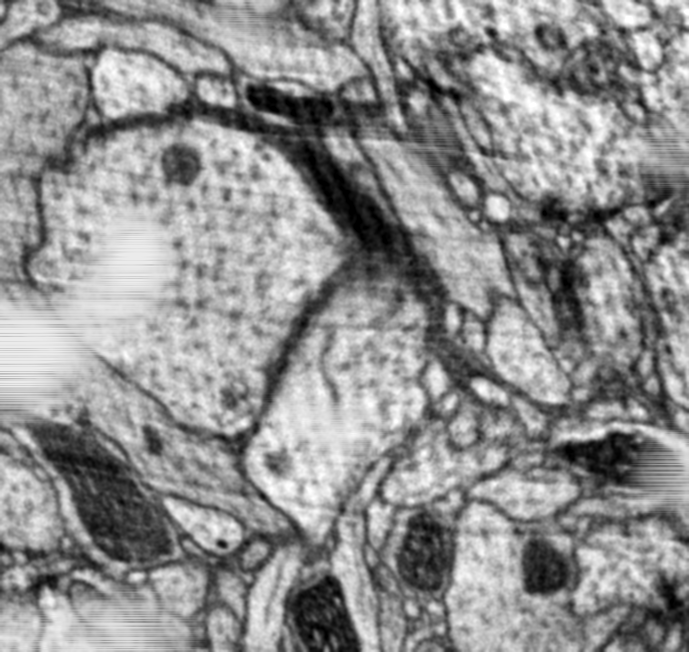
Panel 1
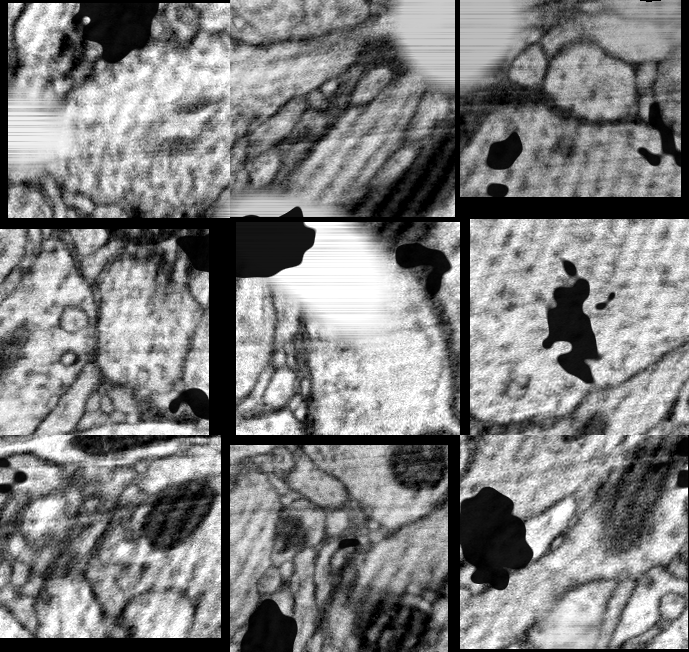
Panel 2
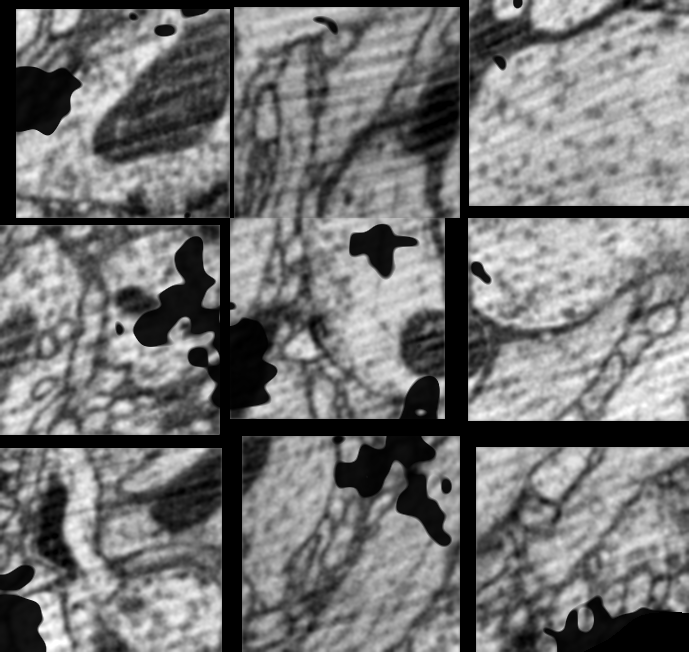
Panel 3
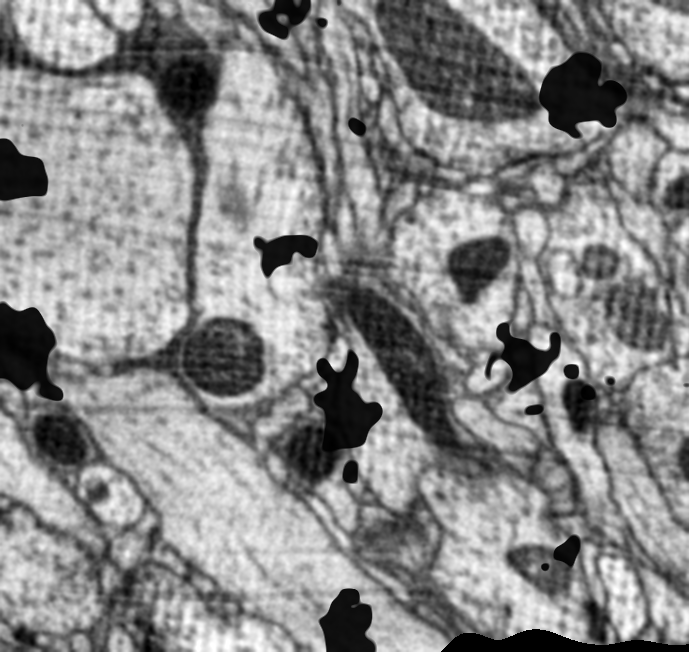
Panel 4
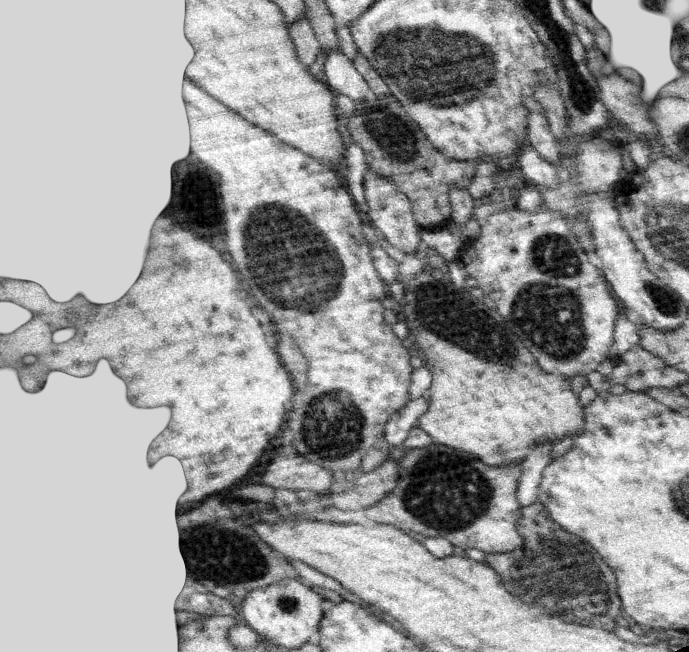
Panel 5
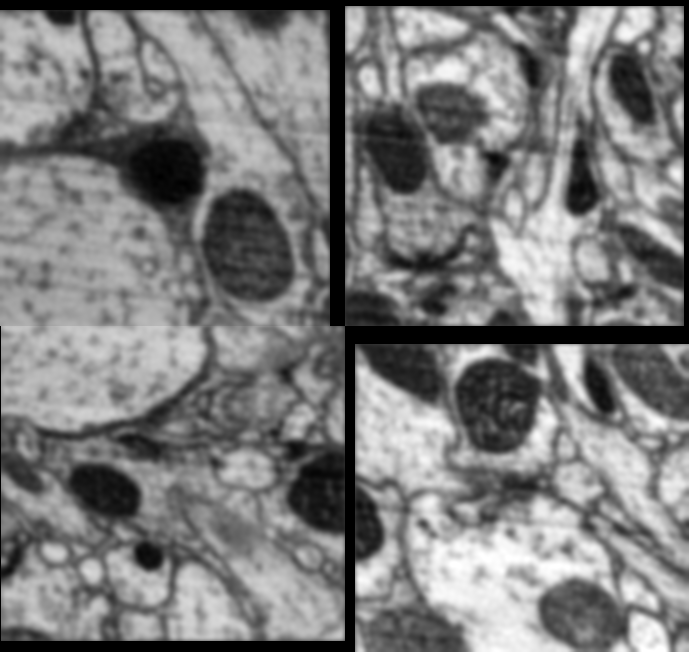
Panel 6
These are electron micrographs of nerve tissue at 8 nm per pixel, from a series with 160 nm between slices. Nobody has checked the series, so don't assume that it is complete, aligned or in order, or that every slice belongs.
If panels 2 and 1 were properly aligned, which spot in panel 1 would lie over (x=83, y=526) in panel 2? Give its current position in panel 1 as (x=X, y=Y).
(x=644, y=545)

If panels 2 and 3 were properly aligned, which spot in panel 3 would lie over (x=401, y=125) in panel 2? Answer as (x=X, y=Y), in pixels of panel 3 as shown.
(x=382, y=84)

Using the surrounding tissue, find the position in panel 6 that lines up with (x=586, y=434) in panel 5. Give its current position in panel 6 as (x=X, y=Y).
(x=495, y=521)

